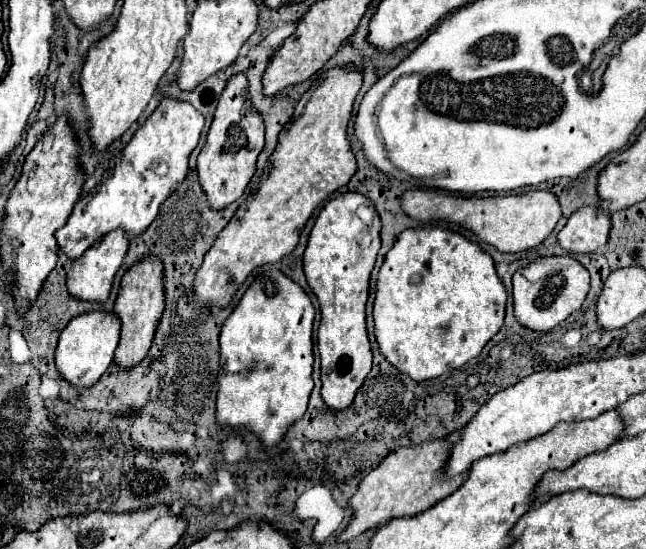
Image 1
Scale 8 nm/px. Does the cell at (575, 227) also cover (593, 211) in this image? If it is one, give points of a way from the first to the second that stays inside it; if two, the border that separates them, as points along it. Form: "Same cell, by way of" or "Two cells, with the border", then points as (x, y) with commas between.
Same cell, by way of (582, 217)

